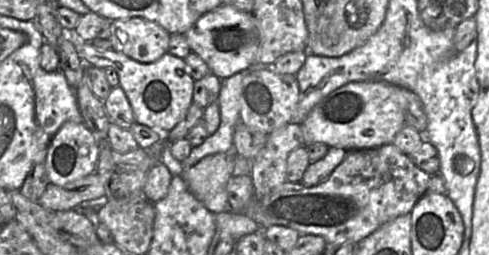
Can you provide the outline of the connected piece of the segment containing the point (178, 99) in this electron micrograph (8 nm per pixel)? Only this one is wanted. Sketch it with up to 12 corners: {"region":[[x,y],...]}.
{"region":[[66,31],[86,65],[113,68],[135,122],[168,133],[194,79],[170,53],[141,63]]}

